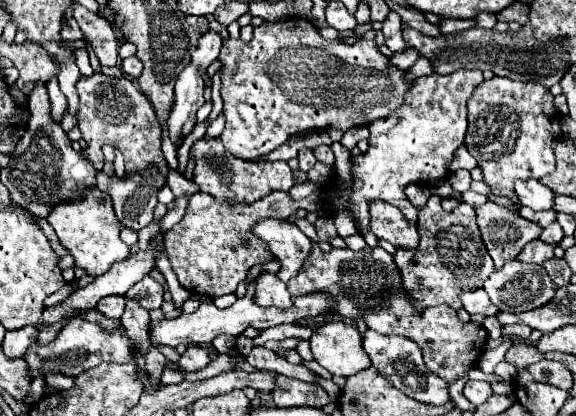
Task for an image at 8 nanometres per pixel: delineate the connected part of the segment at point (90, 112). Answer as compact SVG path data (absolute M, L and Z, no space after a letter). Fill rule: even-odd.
M93 73L91 77L81 77L75 87L79 93L77 125L83 133L83 139L89 145L85 153L93 167L103 167L101 147L113 145L115 149L123 151L125 163L129 163L129 175L145 171L151 165L157 165L159 173L167 179L169 165L161 153L161 125L155 117L153 105L149 103L149 99L145 99L137 85L133 85L133 81L129 81L127 77L109 77L105 73Z

